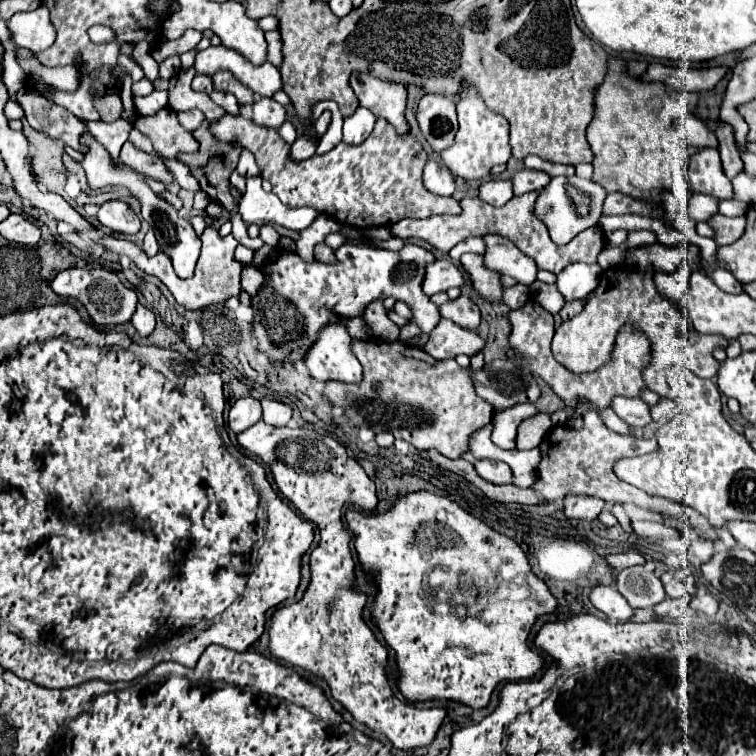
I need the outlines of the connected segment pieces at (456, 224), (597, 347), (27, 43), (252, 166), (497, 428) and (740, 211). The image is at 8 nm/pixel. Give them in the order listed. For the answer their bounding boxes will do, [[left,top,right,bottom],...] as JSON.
[[390,191,606,273],[552,269,728,443],[8,5,56,53],[236,147,260,177],[494,403,538,449],[718,199,746,217]]

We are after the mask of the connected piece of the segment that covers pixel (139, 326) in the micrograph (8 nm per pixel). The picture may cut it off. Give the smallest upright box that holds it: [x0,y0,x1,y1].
[132,305,154,337]

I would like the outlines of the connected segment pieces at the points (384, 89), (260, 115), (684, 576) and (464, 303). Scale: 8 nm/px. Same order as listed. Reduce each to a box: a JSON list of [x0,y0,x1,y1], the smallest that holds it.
[[350,73,410,135],[252,97,286,129],[662,567,694,597],[440,295,480,331]]

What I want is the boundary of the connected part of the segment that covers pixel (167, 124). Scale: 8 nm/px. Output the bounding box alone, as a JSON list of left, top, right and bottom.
[134,107,200,159]

